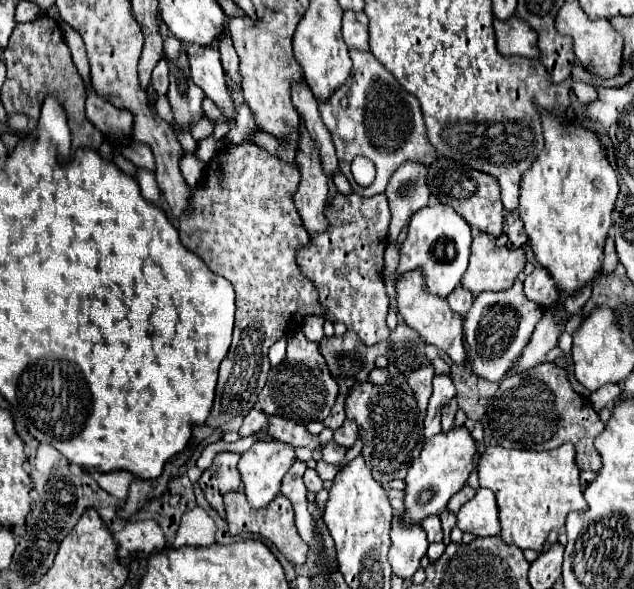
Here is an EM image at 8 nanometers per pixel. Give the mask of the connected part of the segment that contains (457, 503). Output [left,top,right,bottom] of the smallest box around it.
[446,485,476,513]

